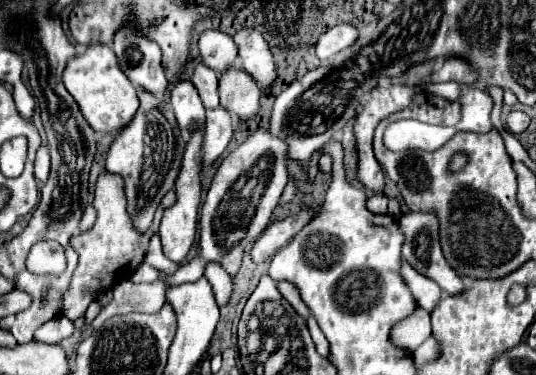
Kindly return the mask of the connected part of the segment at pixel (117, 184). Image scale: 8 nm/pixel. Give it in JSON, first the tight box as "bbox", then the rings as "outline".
{"bbox":[62,172,174,320],"outline":[[[102,172],[98,176],[96,182],[96,192],[94,192],[94,208],[96,208],[96,222],[92,226],[92,230],[84,232],[84,234],[74,234],[72,236],[72,248],[78,252],[80,262],[74,270],[72,276],[72,284],[70,284],[70,292],[66,292],[64,300],[62,300],[62,314],[68,320],[78,320],[88,304],[94,300],[94,292],[96,290],[108,290],[114,284],[118,284],[120,280],[128,280],[134,272],[134,268],[144,260],[146,248],[148,248],[148,240],[154,232],[158,232],[158,224],[162,218],[162,212],[174,204],[174,192],[170,190],[152,220],[152,226],[140,234],[136,230],[130,230],[130,216],[126,212],[126,192],[124,192],[124,178],[118,178],[116,174],[110,172]]]}

